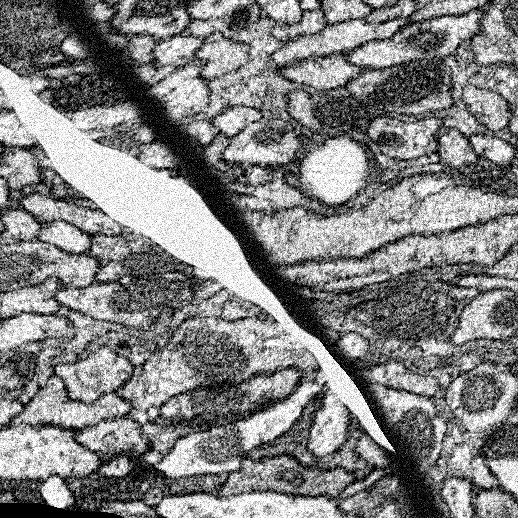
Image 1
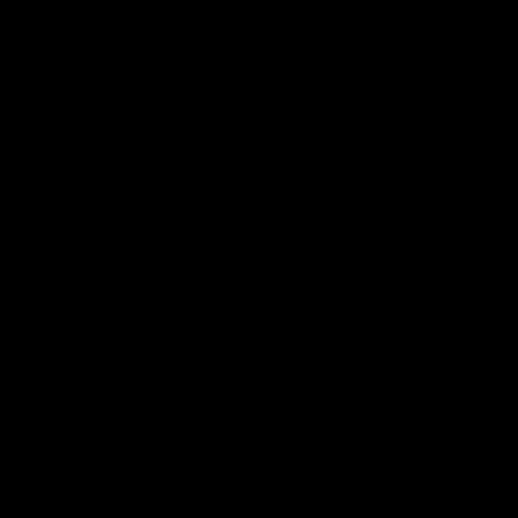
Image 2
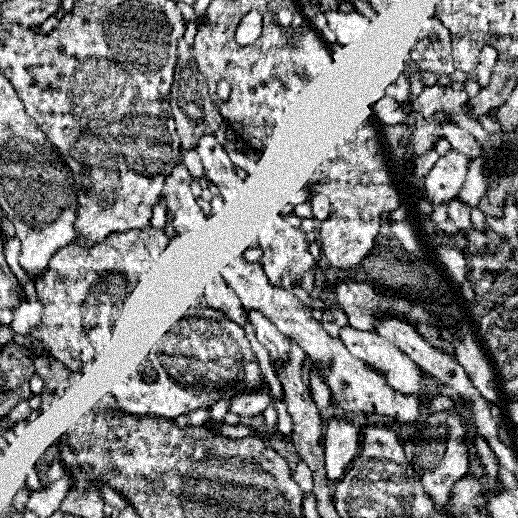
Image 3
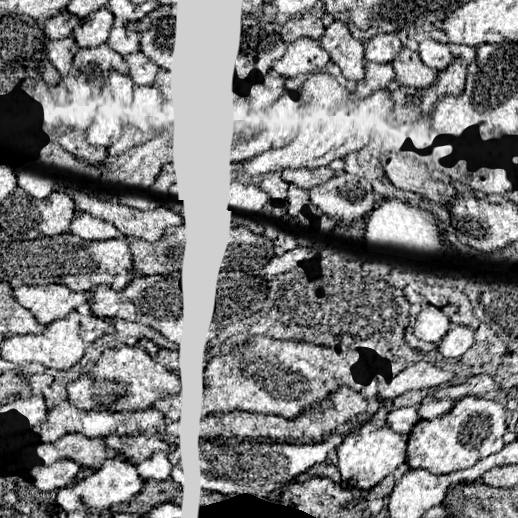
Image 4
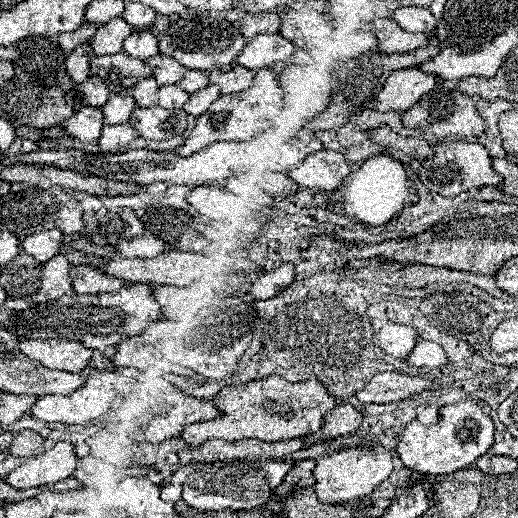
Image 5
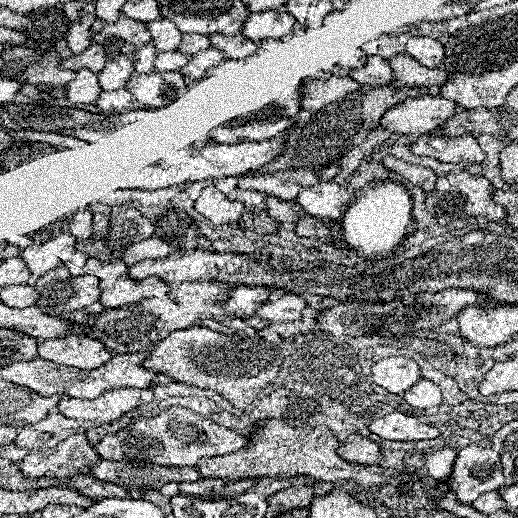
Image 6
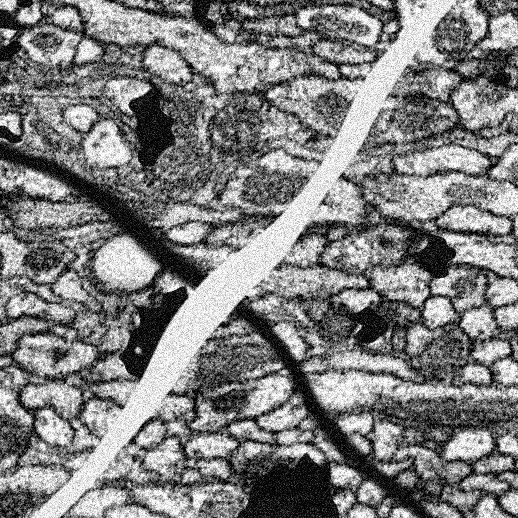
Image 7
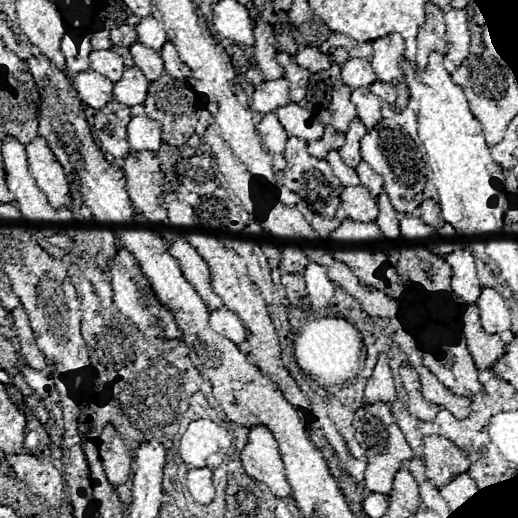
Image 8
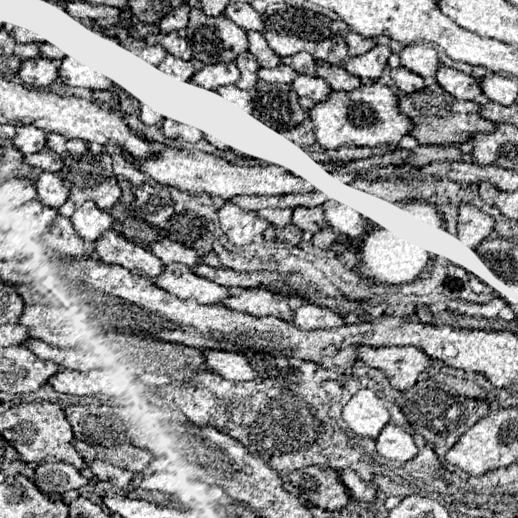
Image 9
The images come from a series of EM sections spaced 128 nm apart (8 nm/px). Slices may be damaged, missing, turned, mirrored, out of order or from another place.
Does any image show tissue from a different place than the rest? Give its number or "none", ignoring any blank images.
3

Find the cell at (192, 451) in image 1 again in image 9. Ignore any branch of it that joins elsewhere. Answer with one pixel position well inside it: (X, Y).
(143, 513)

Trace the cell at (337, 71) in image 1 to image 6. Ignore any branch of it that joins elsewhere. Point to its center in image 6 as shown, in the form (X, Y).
(424, 115)

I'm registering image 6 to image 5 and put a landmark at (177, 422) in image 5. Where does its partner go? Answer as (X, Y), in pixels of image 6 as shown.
(182, 449)

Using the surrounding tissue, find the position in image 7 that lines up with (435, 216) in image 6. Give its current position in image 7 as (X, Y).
(74, 252)

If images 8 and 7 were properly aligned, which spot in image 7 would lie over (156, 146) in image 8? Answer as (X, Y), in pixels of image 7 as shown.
(412, 312)

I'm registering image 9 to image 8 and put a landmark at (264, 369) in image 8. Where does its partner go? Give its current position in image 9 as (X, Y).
(356, 313)

